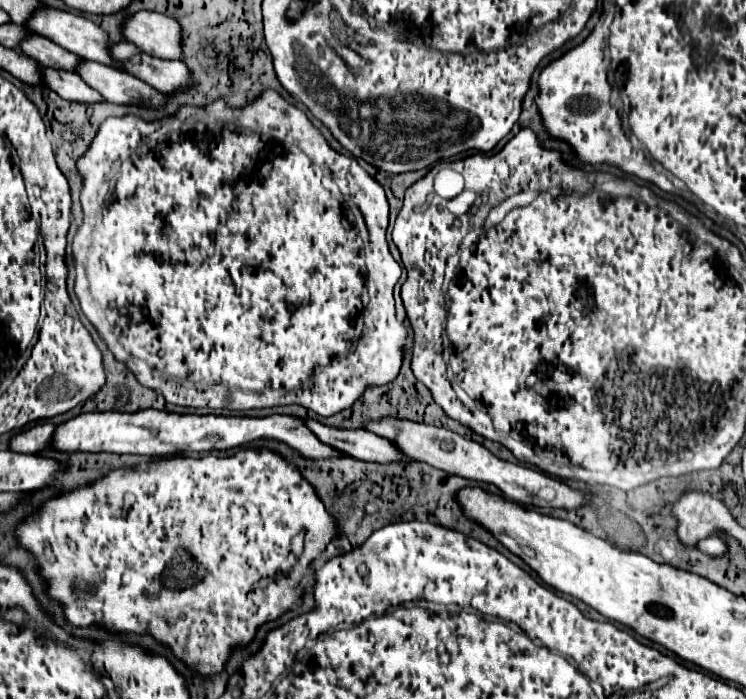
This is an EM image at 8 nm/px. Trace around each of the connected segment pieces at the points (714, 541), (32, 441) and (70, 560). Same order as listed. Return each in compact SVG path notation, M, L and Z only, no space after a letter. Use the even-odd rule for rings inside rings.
M712 535L712 537L708 537L708 539L700 539L696 547L698 547L702 553L706 553L708 557L714 557L714 559L728 553L726 541L720 539L720 537L716 537L716 535Z
M38 423L30 429L24 429L16 433L10 441L10 449L20 453L38 453L52 447L52 435L56 431L56 425L52 423Z
M248 449L248 451L236 453L234 457L228 457L228 459L216 459L214 455L208 455L202 459L174 457L174 459L148 463L148 465L138 465L136 469L118 469L118 471L112 471L110 475L106 475L104 479L92 483L90 487L76 489L72 493L60 495L58 499L46 501L42 505L42 513L38 515L38 519L30 517L28 521L24 521L18 527L18 537L20 537L22 547L26 547L34 555L38 555L42 573L52 583L50 595L56 599L64 599L64 595L68 595L68 599L64 599L64 607L66 607L64 613L66 613L68 623L72 623L72 625L102 623L114 631L152 633L158 641L166 643L178 659L186 661L192 669L196 669L204 677L222 671L220 659L228 655L230 647L246 645L254 637L254 631L258 625L262 625L270 619L276 619L278 615L286 613L288 609L292 609L294 605L300 603L302 571L314 557L318 557L326 549L326 545L330 543L330 539L334 535L336 535L336 523L332 523L332 517L326 513L322 501L312 491L312 485L304 477L300 477L296 467L288 467L288 463L284 463L284 459L280 459L280 455L276 455L268 449L262 449L262 451ZM126 495L134 495L134 503L126 509L126 515L124 515ZM294 537L302 537L302 549L296 549L296 551L290 549ZM46 549L52 549L52 559L46 559L46 555L44 555ZM76 579L80 579L80 583L92 583L92 587L96 587L96 595L72 595L72 583L76 583ZM208 619L216 619L216 627L220 627L220 635L222 635L222 639L216 639L216 643L212 643L212 645L210 645ZM210 647L212 649L220 647L218 651L222 651L222 653L218 653L214 657Z

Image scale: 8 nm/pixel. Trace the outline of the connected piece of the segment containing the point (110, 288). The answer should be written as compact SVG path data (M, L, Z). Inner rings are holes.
M264 89L254 101L240 109L230 107L226 99L220 97L204 107L182 105L178 113L156 121L144 121L136 115L108 117L88 145L88 151L76 161L76 167L84 179L84 187L80 193L80 203L84 207L84 225L78 231L80 239L74 241L74 293L80 301L82 313L98 329L112 355L136 375L140 385L162 393L166 403L210 409L228 407L234 411L298 403L306 409L312 409L320 417L332 417L344 409L350 409L358 399L362 399L368 387L388 385L398 377L408 349L410 329L396 317L392 297L394 285L400 279L400 265L390 255L384 237L390 209L384 187L358 165L356 158L334 151L322 137L320 129L310 123L306 113L290 105L284 97L280 97L278 91ZM244 115L252 115L252 125L242 121ZM348 205L356 205L360 207L360 211L364 211L362 217L368 231L366 239L356 227L352 207ZM368 279L372 279L372 285L376 289L374 297L380 297L380 301L370 299Z

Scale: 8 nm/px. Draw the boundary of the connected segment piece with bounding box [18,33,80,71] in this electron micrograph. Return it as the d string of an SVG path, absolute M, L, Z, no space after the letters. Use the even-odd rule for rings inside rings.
M36 33L24 35L24 39L20 41L18 49L36 59L42 67L54 67L54 69L64 69L64 71L74 71L76 63L80 61L78 55L72 55L70 51L64 51L60 45L52 43L46 37L40 37Z

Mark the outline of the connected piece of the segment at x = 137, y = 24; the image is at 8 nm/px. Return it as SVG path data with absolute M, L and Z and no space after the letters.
M154 11L126 15L120 25L120 35L148 55L180 59L180 25L172 21L172 17Z

